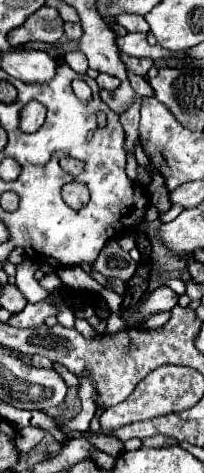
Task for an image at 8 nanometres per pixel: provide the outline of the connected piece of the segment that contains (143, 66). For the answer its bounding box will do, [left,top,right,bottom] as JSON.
[122,54,154,76]

